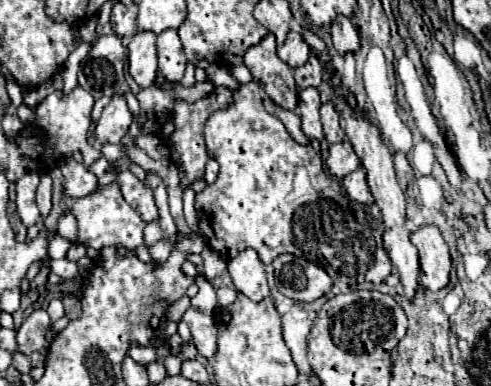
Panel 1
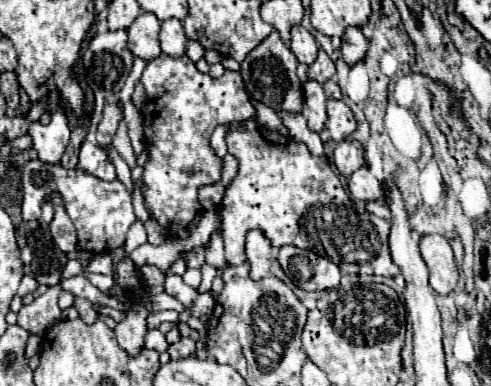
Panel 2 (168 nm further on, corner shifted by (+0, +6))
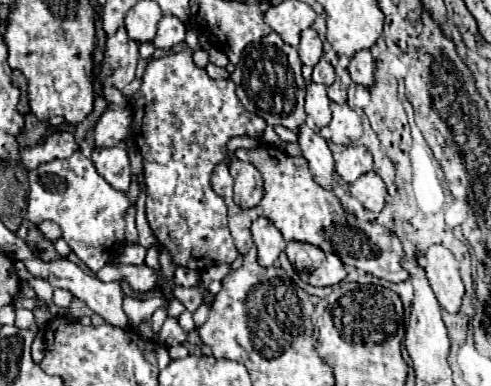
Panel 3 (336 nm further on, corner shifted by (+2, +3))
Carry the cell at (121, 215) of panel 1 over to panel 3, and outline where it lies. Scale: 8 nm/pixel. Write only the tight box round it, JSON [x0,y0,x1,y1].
[26,151,130,272]

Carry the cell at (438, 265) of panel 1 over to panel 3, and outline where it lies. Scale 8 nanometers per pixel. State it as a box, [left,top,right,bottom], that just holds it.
[424,245,464,313]

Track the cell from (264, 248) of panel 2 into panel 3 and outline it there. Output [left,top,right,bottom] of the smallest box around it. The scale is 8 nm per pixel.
[252,217,286,267]

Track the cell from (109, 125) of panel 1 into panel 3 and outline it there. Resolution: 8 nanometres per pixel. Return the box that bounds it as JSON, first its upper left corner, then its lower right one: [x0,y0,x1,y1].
[94,109,132,147]

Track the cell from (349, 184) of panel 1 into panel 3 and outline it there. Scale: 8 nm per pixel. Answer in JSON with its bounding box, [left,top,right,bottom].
[350,173,386,211]

